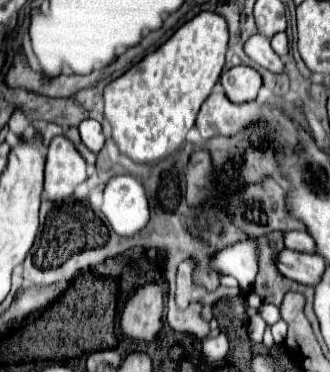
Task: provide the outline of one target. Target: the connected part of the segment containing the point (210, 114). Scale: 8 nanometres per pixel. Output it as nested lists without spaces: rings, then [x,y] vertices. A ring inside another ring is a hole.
[[[213,92],[203,102],[195,126],[201,138],[209,140],[215,136],[233,136],[241,128],[249,126],[253,118],[259,118],[259,116],[261,116],[261,110],[255,102],[233,104],[227,100],[223,92]]]

